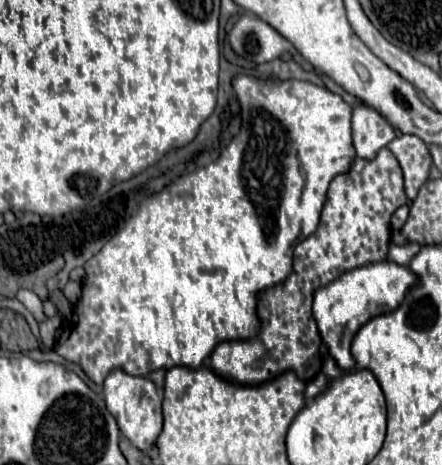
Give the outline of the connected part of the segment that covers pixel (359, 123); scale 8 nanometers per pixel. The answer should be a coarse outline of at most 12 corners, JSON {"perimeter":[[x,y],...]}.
{"perimeter":[[354,106],[358,158],[374,160],[394,128],[374,108]]}

